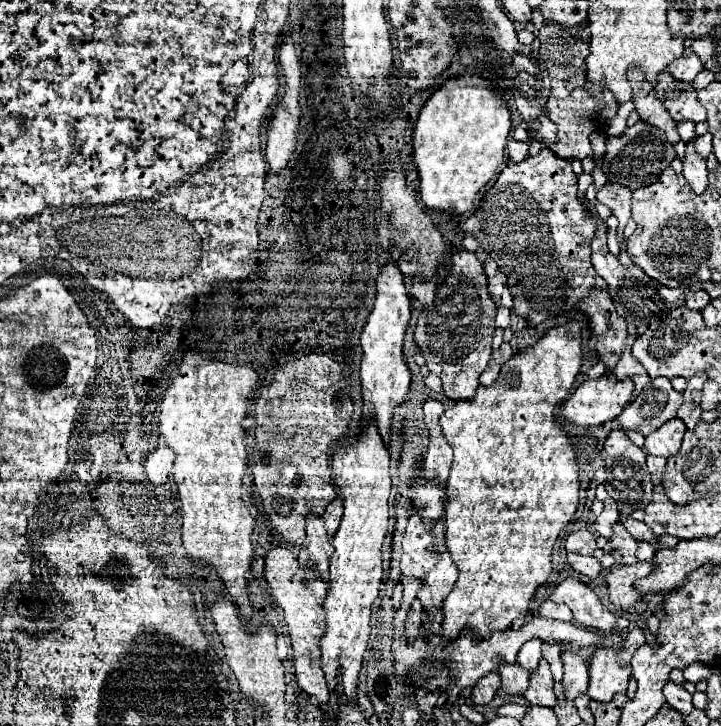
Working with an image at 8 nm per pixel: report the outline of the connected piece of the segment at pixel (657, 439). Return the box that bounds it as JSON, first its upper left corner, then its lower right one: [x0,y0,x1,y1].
[645,417,687,457]

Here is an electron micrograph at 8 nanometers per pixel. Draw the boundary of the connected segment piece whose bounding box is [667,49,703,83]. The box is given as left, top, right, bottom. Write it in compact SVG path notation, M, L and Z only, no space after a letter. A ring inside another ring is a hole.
M685 49L685 53L677 61L673 61L667 69L675 79L691 83L697 77L697 73L703 69L703 65L701 59L691 49Z

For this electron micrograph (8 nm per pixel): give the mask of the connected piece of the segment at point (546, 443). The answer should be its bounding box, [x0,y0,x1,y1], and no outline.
[441,321,583,639]

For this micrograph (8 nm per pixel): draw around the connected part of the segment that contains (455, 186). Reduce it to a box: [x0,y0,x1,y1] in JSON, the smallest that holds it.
[413,73,511,213]

